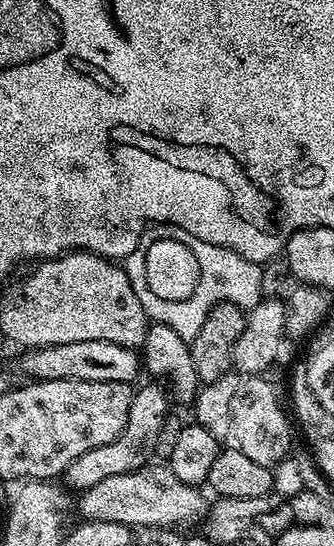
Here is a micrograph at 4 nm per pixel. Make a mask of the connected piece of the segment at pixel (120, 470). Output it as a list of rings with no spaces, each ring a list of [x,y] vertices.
[[[149,383],[135,391],[132,406],[128,410],[128,422],[124,422],[121,434],[104,446],[96,446],[96,450],[88,450],[88,454],[80,454],[80,458],[76,458],[67,466],[64,473],[64,484],[67,489],[85,490],[96,486],[96,482],[104,482],[104,478],[113,478],[115,474],[132,474],[151,463],[155,455],[156,438],[160,438],[160,430],[171,411],[172,404],[161,383]]]

